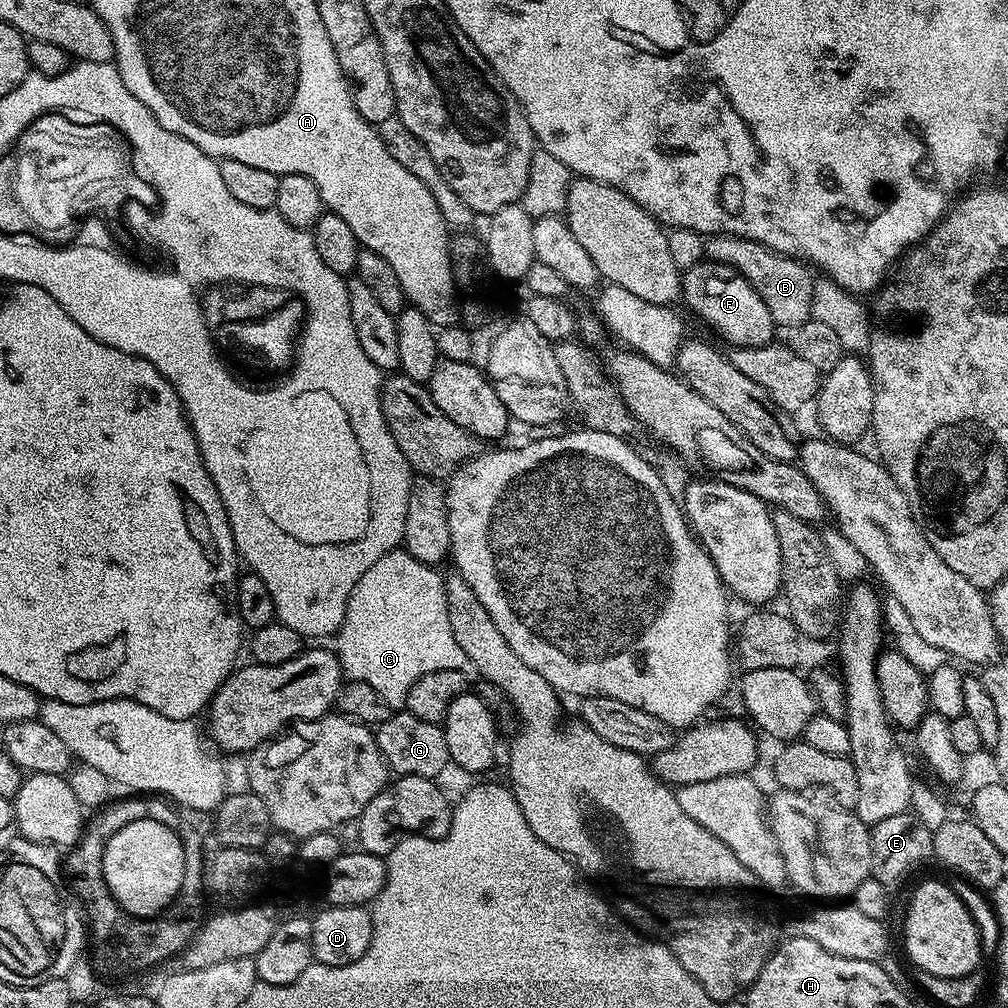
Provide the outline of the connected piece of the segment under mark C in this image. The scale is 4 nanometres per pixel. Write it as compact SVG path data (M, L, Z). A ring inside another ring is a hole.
M403 547L382 554L382 558L378 558L378 562L374 562L374 566L367 568L358 578L349 596L339 631L334 636L334 651L345 677L349 681L369 685L393 710L405 707L407 691L422 675L438 670L458 671L466 664L462 647L450 628L445 577L436 572L438 571L433 565L423 564Z

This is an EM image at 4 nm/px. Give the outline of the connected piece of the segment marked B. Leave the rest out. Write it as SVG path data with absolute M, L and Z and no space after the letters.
M723 234L705 239L704 254L707 259L730 265L737 276L744 276L746 282L750 282L750 286L758 290L762 302L766 302L766 310L770 310L772 322L777 329L795 330L811 317L814 276L804 261L795 260L792 256L783 256L782 253L770 250L750 238Z

